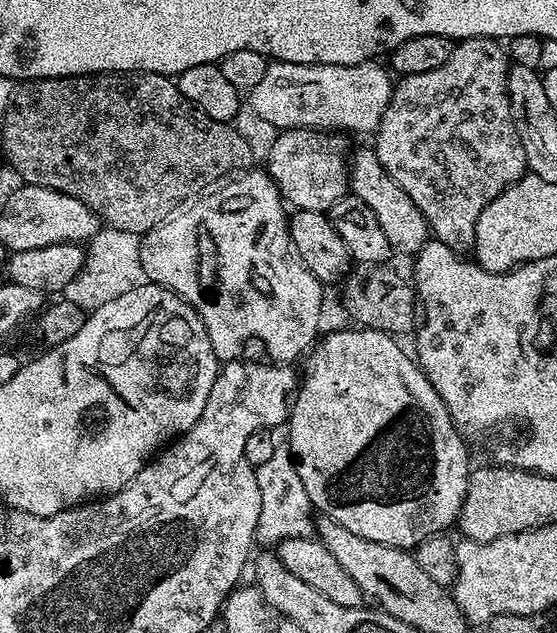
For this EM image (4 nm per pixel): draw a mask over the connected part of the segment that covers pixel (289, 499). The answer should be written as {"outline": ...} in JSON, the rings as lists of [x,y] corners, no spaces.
{"outline":[[[275,446],[271,458],[255,468],[255,473],[259,492],[262,494],[262,506],[259,509],[256,526],[257,538],[260,541],[273,541],[273,543],[294,537],[311,538],[316,531],[315,520],[312,521],[314,508],[287,446]]]}

